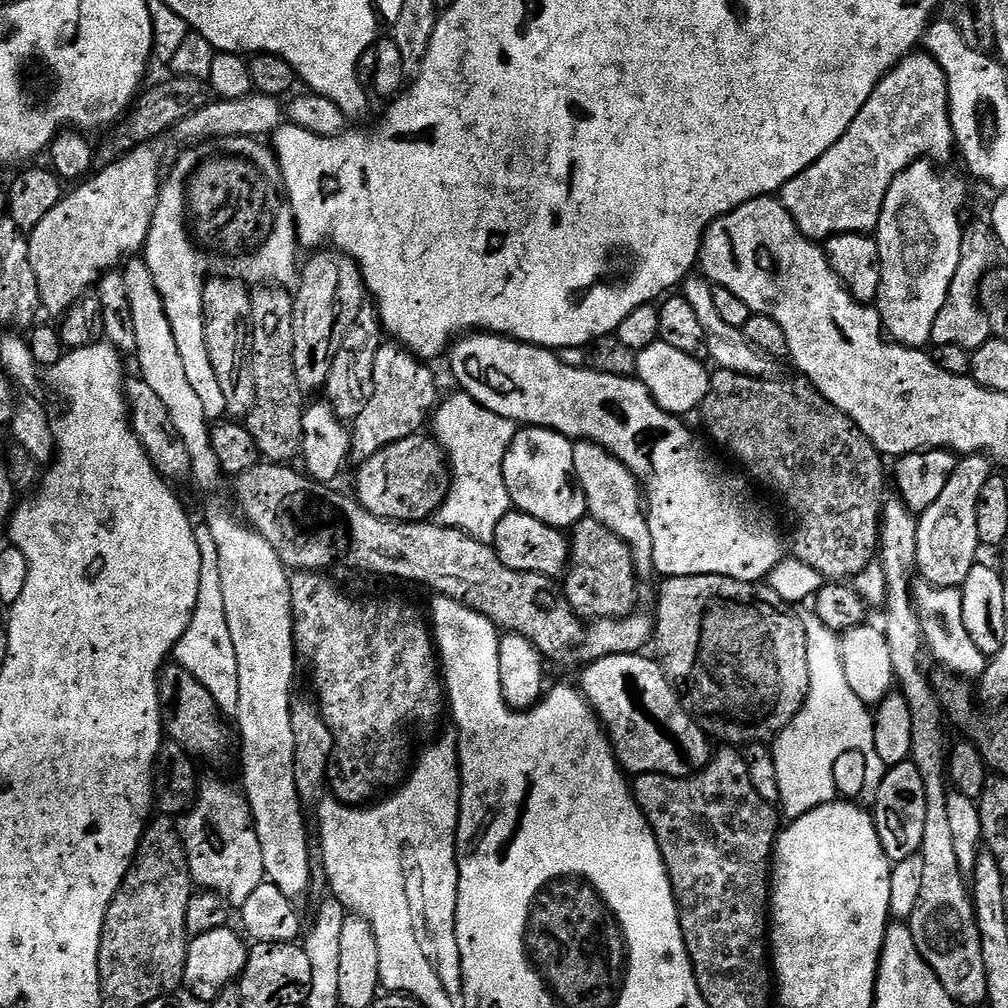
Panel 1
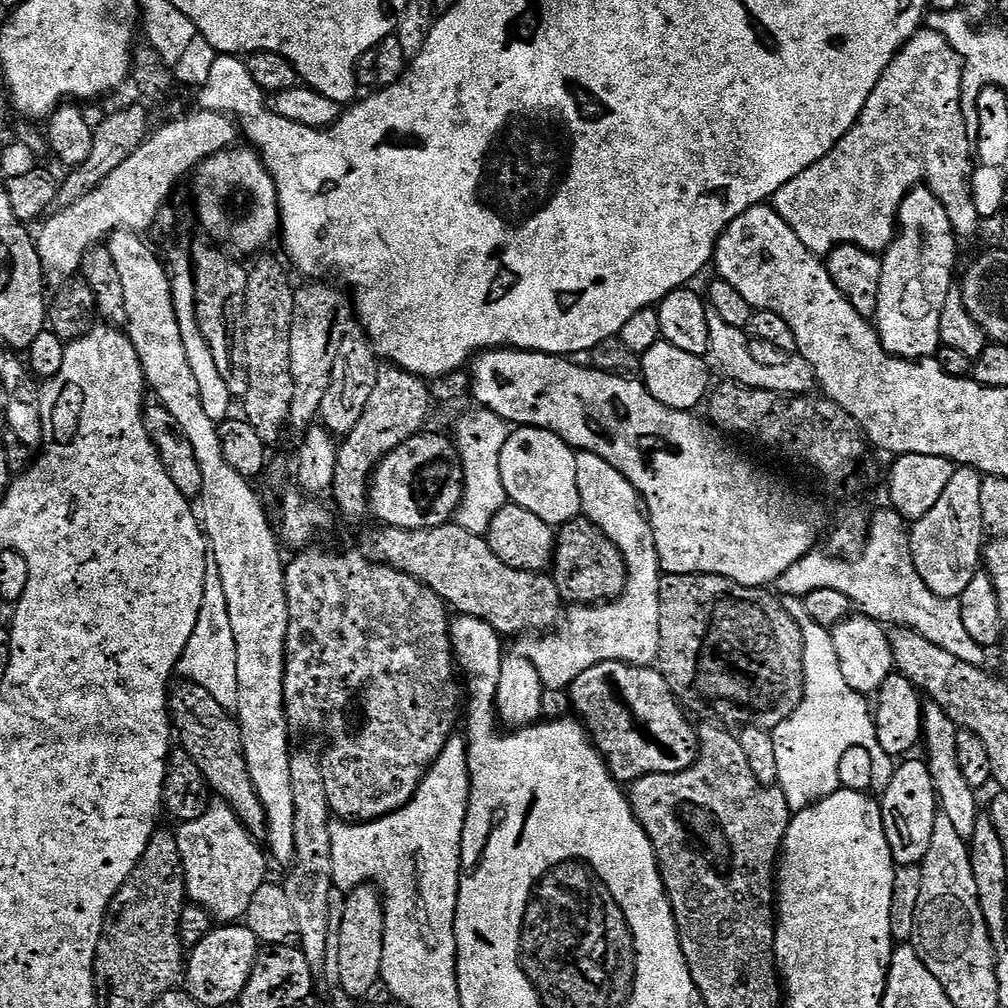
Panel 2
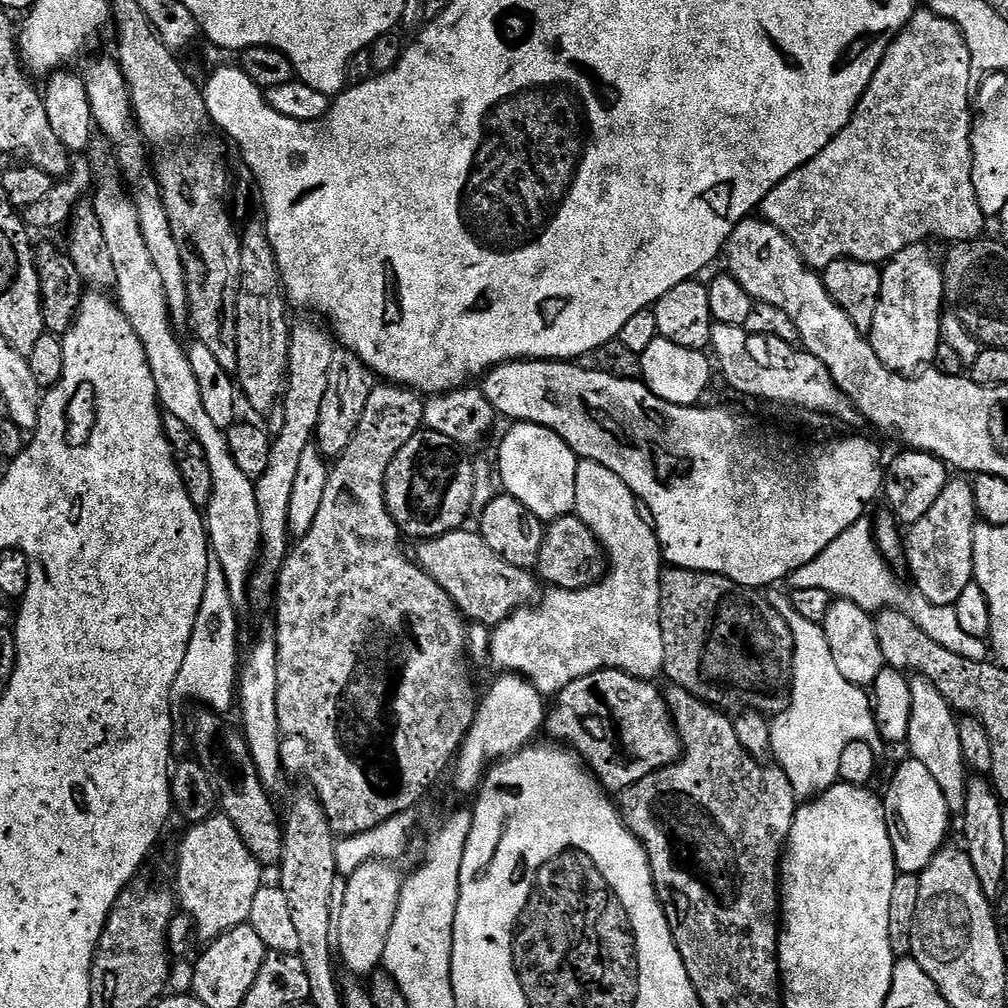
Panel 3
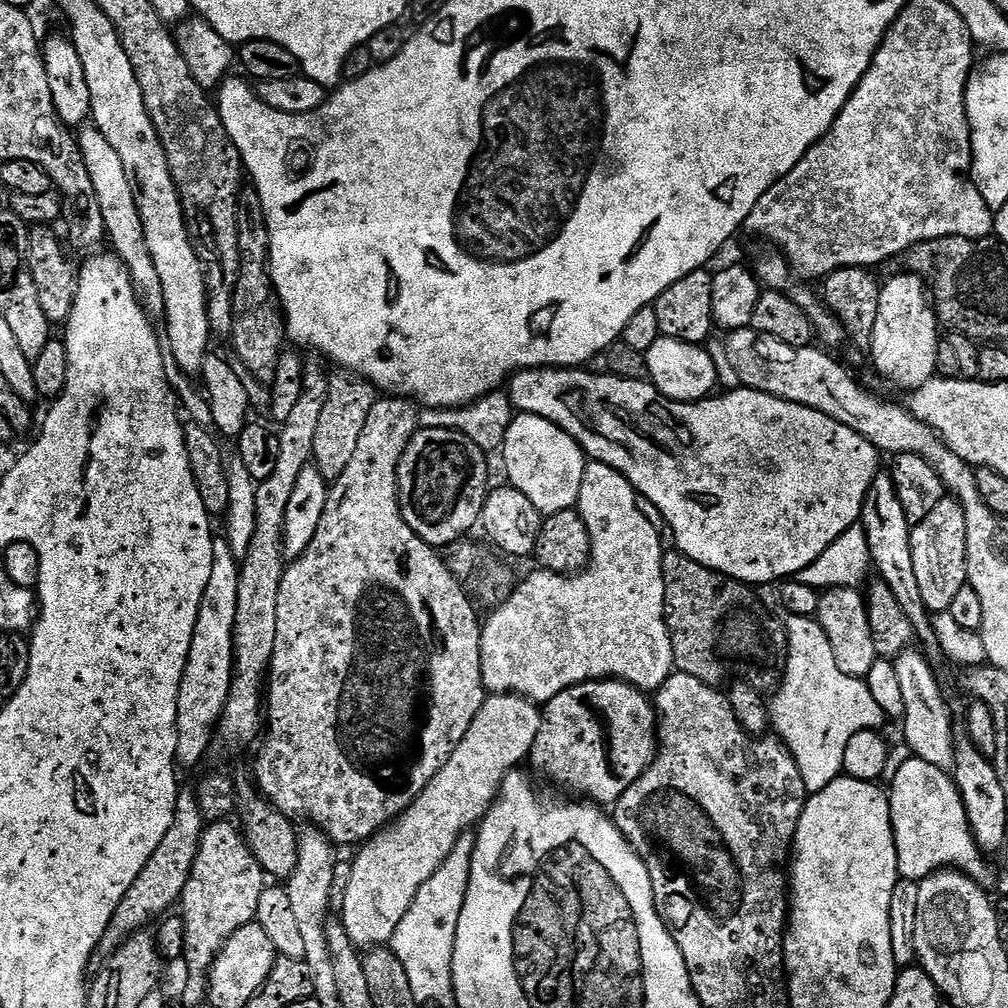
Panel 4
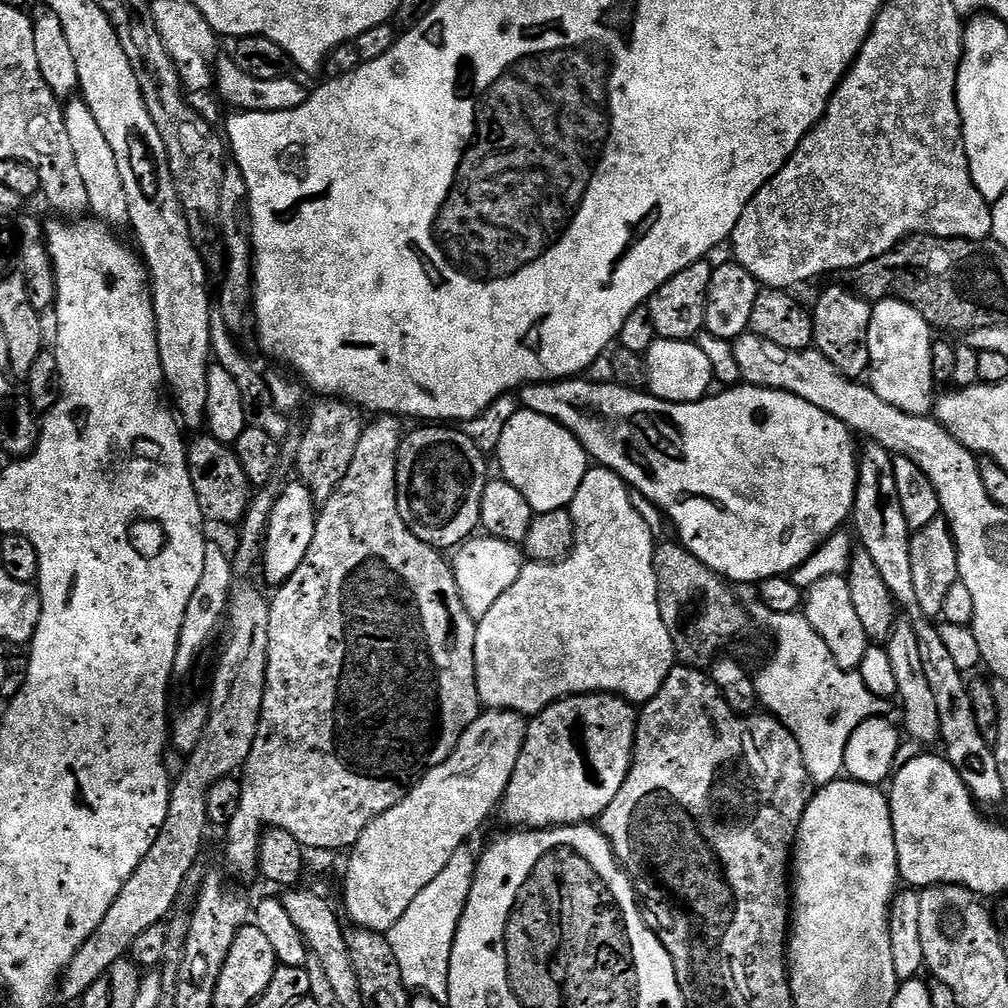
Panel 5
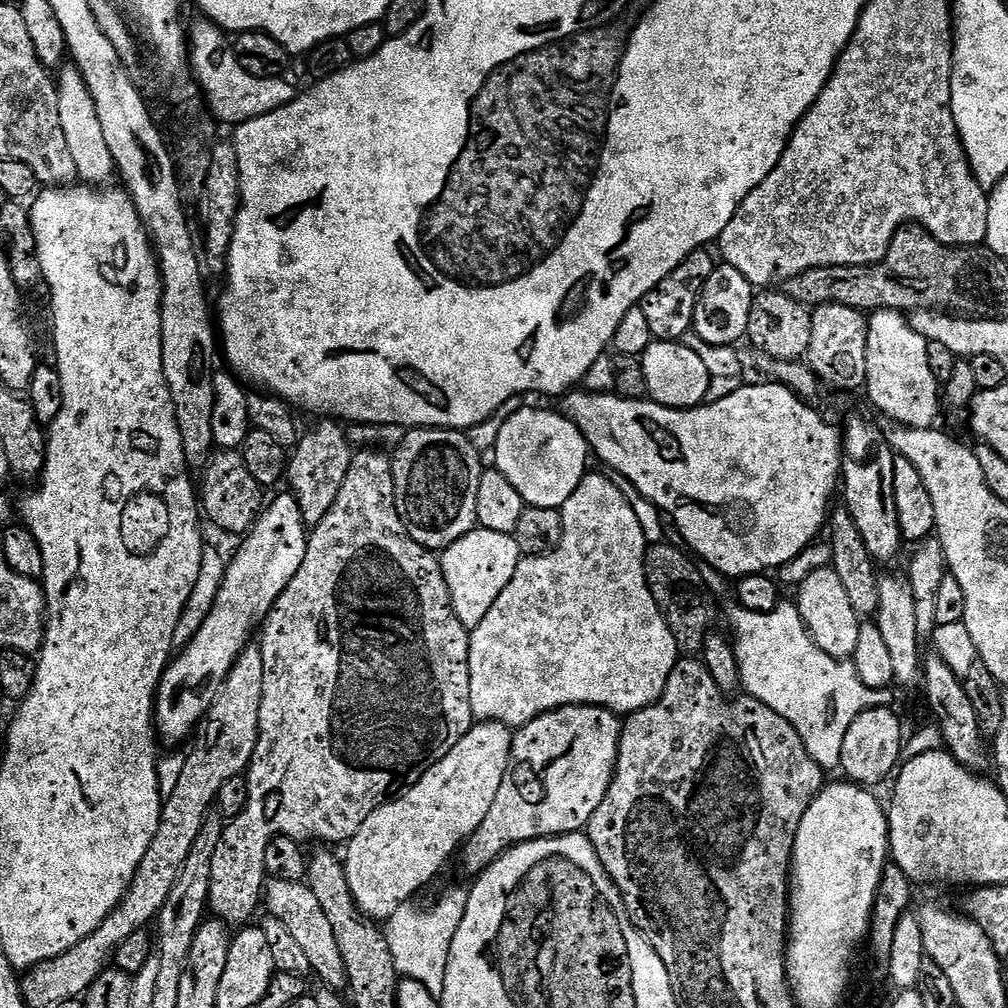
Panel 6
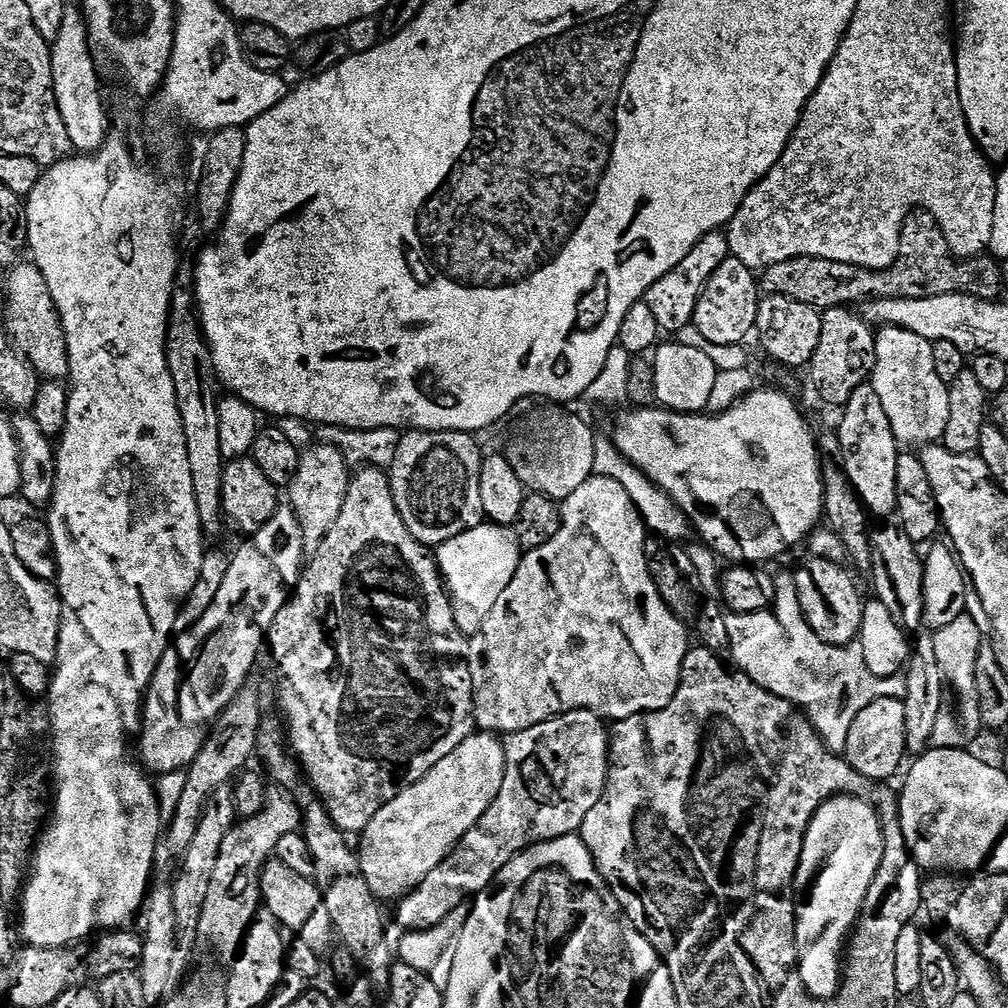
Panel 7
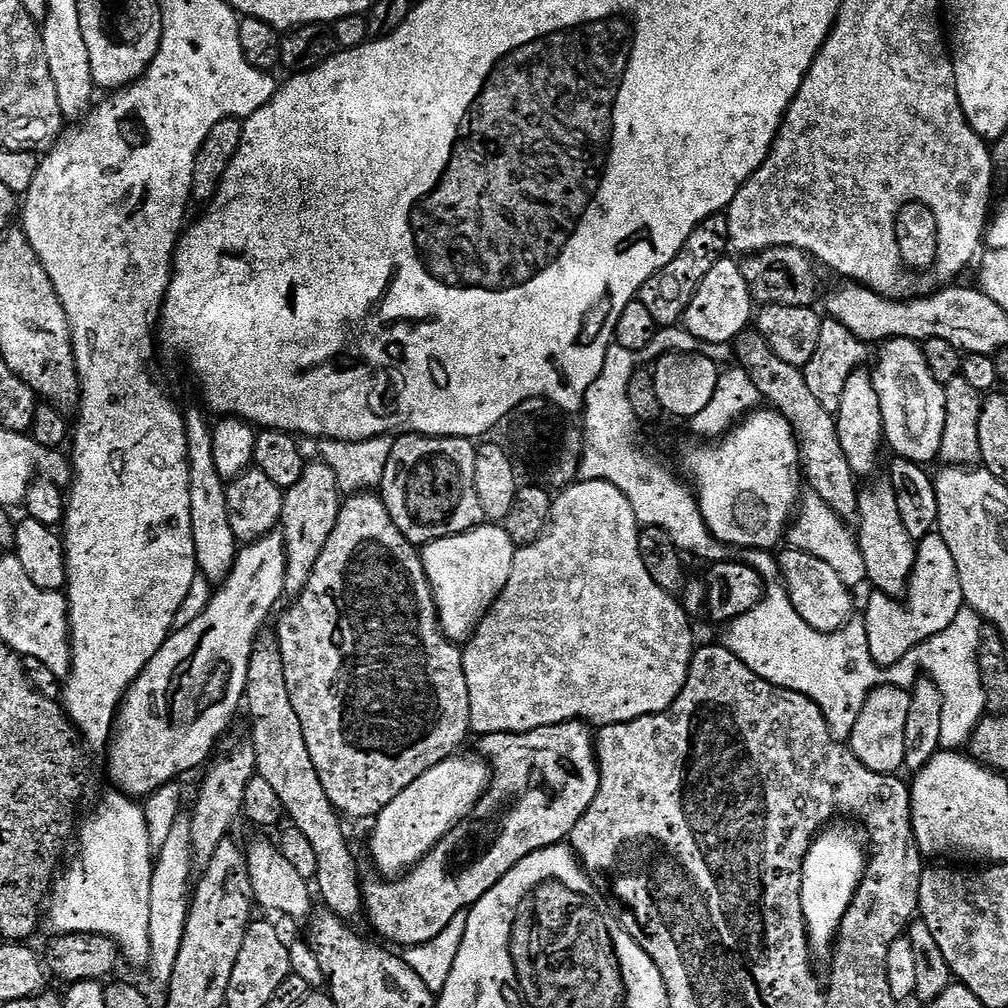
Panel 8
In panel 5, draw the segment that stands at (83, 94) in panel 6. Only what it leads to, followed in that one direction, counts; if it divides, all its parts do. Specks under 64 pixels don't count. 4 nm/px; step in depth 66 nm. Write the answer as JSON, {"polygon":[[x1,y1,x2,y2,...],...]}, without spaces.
{"polygon":[[72,98,64,108,66,134,70,134,70,146,74,146,74,158,78,162,78,170,82,174,82,182,86,186,88,208,95,219,109,225,127,225,128,199,122,182,122,174,118,170,118,158,114,150,110,150,110,142,106,142,106,134,102,134,102,126,90,112,90,106,83,98]]}

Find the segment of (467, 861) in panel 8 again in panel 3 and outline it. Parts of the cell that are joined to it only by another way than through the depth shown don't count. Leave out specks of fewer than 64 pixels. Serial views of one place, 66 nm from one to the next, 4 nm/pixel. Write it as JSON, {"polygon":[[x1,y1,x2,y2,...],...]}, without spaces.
{"polygon":[[603,668,600,672,594,674,586,674,586,678,578,678,574,682,570,682,570,686,566,686,561,692,556,693,554,703,556,705,547,709,546,732,549,732,553,741,559,742,561,745,567,746,580,755,581,760,590,769,593,776,600,781,600,784,612,794,623,793,624,789,634,786,642,778,646,778,650,774,654,774,659,768,670,766,675,760,679,760,682,755,680,747,680,736,676,733,676,723,673,722,672,716,668,713,668,702,663,691,656,689,657,685,650,680,639,680,630,674,626,674,622,670,614,670,613,668]]}

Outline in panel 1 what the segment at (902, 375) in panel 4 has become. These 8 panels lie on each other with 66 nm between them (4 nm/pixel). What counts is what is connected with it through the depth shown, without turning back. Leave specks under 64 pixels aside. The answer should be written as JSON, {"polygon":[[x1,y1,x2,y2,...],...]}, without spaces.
{"polygon":[[927,158,916,160,905,172,898,174,898,178,894,178,874,233,882,258,882,282,878,297,880,323,895,343,921,350,932,344,934,318,938,318,938,310,946,306,946,294,950,290,950,282,954,282,954,270,958,270,965,230,965,225,960,224,960,211,968,200,967,186,960,180,947,180,942,173,936,172,936,168,937,165]]}

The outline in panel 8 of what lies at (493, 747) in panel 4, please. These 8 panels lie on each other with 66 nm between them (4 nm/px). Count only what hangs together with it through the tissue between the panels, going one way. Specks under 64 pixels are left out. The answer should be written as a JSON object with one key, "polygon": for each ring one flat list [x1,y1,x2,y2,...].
{"polygon":[[457,754,420,775,375,817,370,854,383,877,396,878,417,864,445,834,472,812,488,788,490,769,474,756]]}

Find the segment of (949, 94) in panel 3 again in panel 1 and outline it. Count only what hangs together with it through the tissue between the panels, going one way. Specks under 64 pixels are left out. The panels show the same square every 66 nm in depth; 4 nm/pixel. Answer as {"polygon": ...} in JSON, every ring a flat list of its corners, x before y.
{"polygon":[[913,50,909,56,891,68,878,82,874,94,866,98,866,106,858,110,858,118,850,122,846,134,818,158,802,174,790,178,778,193,778,199,784,205,790,218,810,240,826,242,832,236,847,232,875,233,879,226,880,215,886,194,898,178,916,160,925,158,933,162,948,160,954,156,956,143,954,130,951,128,951,116,948,109,946,74,942,66,932,55,924,50]]}

